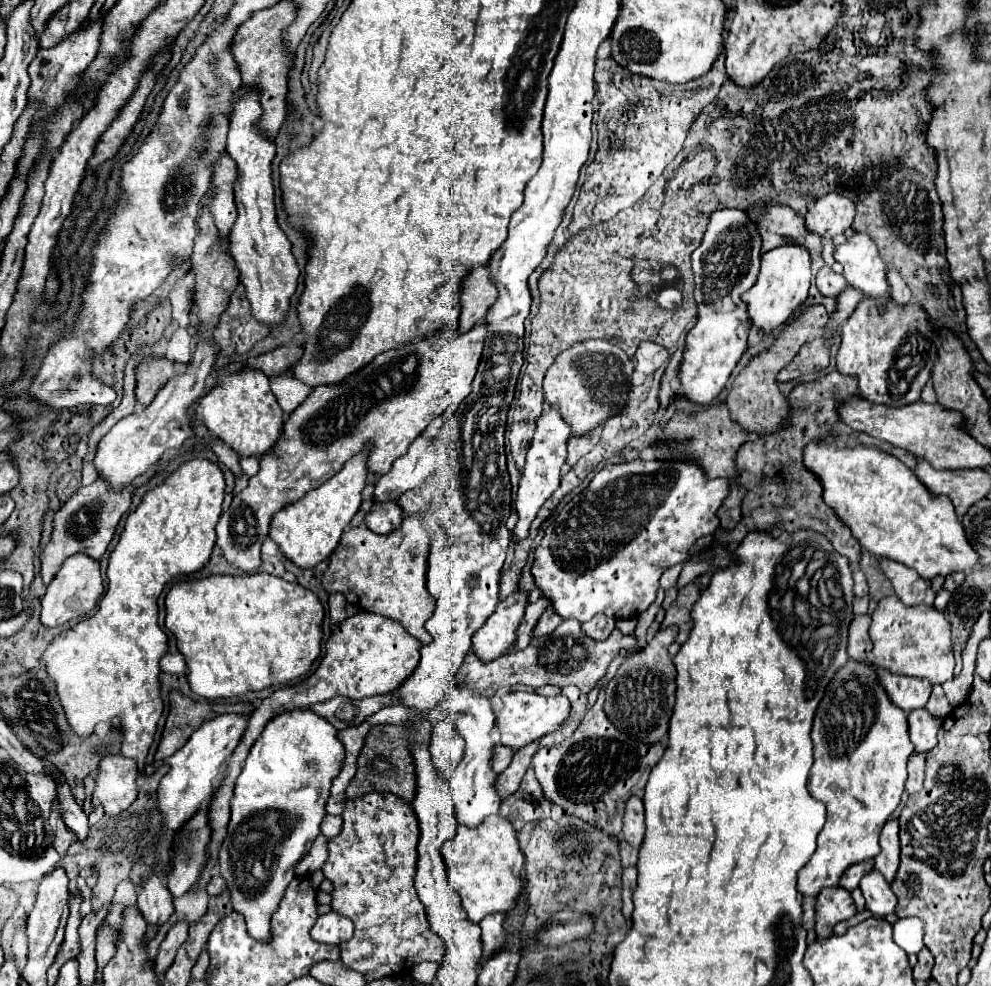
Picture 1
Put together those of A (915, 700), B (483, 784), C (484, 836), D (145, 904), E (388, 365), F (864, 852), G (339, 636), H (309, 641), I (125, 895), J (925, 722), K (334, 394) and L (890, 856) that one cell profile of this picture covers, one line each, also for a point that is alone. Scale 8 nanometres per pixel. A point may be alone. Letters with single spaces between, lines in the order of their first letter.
A
B
C
D
E K
F
G
H
I
J
L

